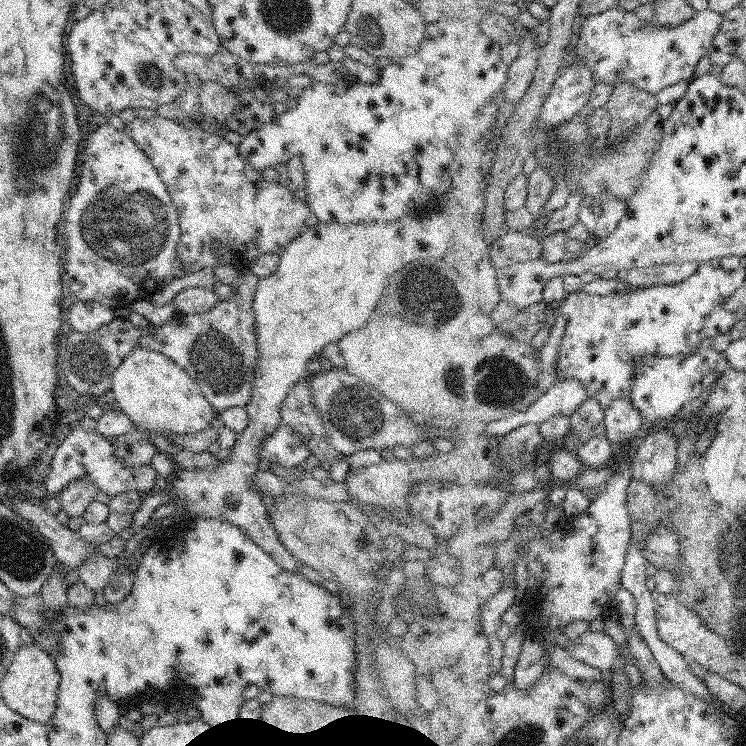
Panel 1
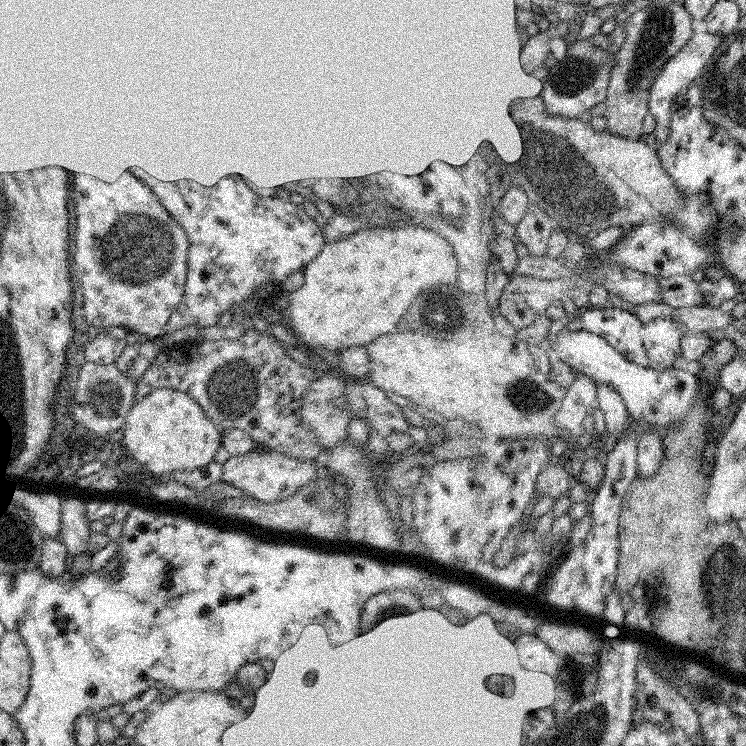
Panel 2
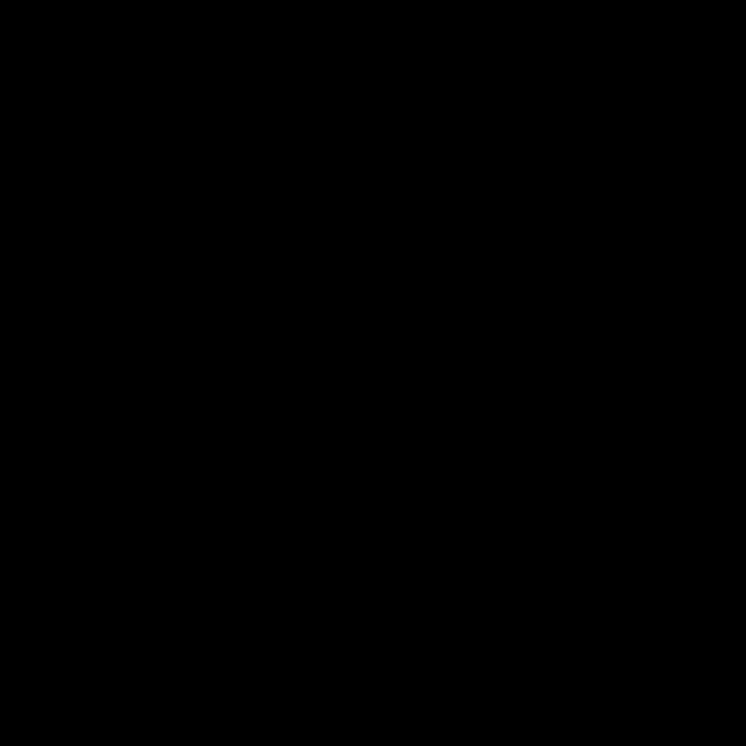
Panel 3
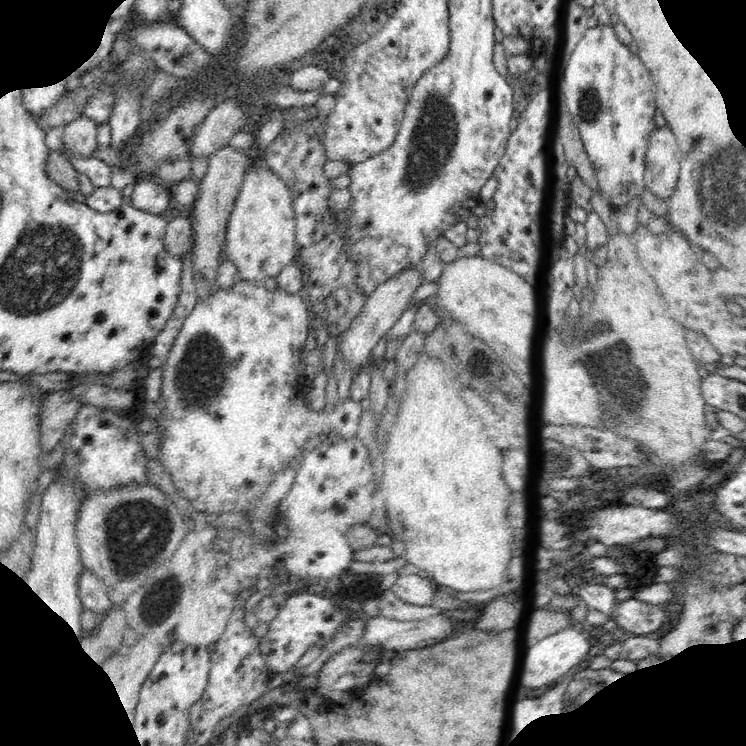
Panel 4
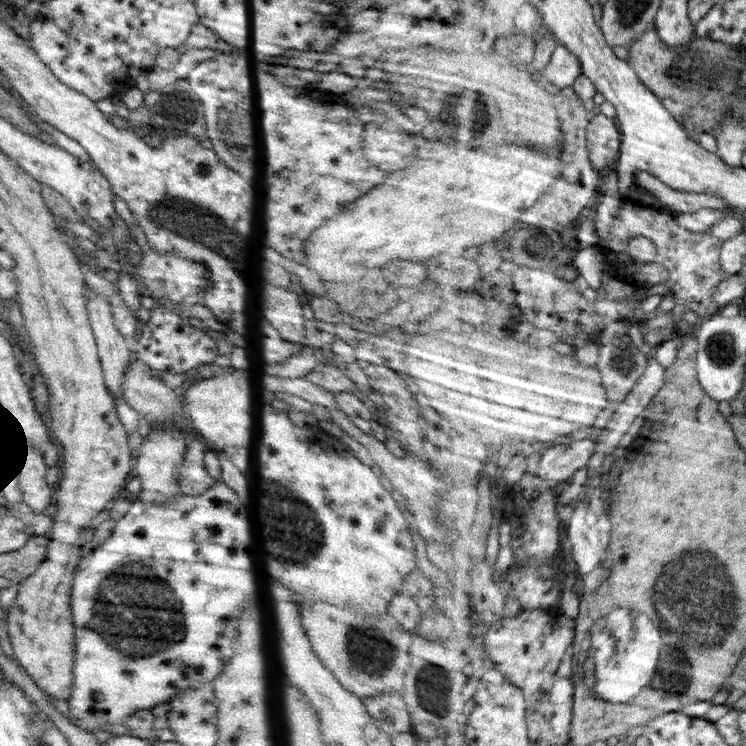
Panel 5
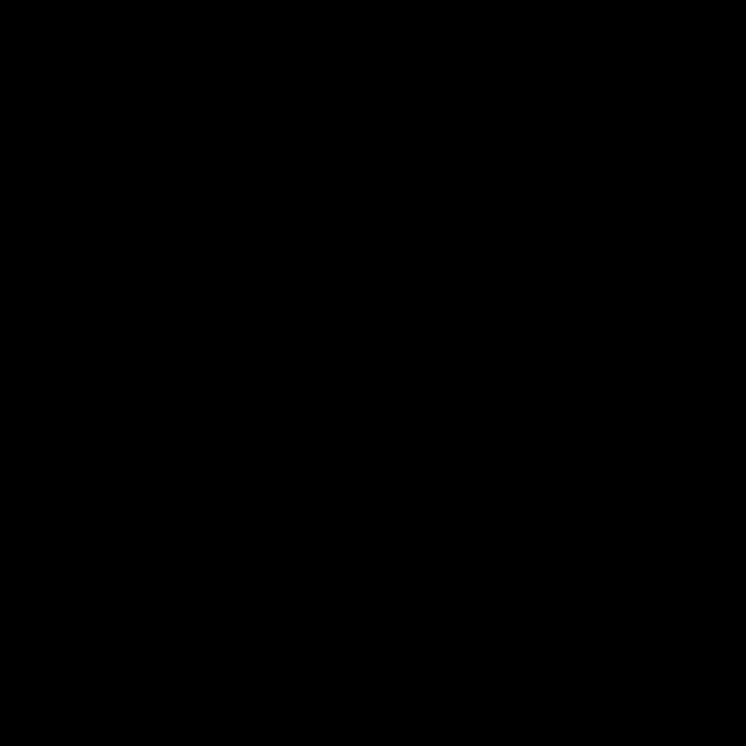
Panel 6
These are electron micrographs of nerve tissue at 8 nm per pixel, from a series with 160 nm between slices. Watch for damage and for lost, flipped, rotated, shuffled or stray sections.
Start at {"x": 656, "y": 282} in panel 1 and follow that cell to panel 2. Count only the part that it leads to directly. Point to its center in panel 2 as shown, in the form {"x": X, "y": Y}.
{"x": 683, "y": 292}

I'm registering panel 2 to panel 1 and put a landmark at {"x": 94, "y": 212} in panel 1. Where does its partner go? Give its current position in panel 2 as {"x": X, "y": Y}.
{"x": 105, "y": 241}

